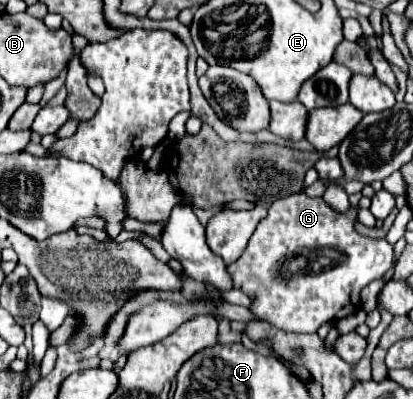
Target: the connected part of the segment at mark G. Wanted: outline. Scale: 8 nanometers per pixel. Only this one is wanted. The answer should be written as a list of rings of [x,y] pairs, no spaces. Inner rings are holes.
[[[299,192],[295,196],[287,196],[283,200],[275,200],[269,208],[267,218],[263,218],[253,232],[245,252],[229,264],[229,274],[233,278],[233,286],[249,296],[255,298],[255,304],[251,306],[251,312],[259,318],[267,320],[275,328],[281,328],[285,332],[299,332],[309,334],[317,332],[319,326],[337,322],[357,310],[361,306],[359,292],[375,278],[381,278],[385,272],[389,272],[393,262],[393,246],[385,238],[367,238],[361,236],[355,230],[357,222],[357,206],[351,206],[347,212],[333,210],[323,198],[309,198],[305,192]],[[295,252],[325,252],[325,266],[321,270],[311,272],[299,272],[299,276],[279,276],[279,264],[287,256],[295,256]]]

